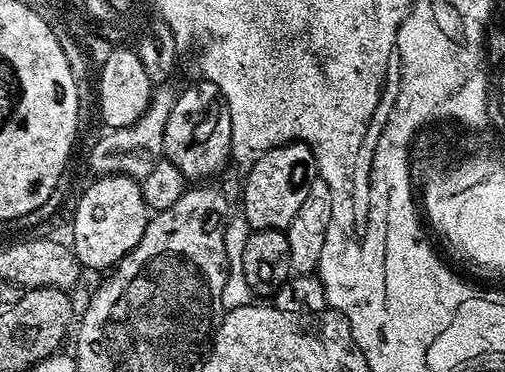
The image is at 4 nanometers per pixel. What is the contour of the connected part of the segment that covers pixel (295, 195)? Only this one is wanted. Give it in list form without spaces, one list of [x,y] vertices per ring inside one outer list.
[[[288,142],[284,146],[272,146],[268,152],[260,156],[245,171],[246,183],[242,186],[241,217],[245,218],[247,227],[255,230],[284,230],[292,224],[296,212],[300,212],[300,204],[304,204],[304,196],[308,196],[308,188],[316,177],[314,152],[307,142]]]

